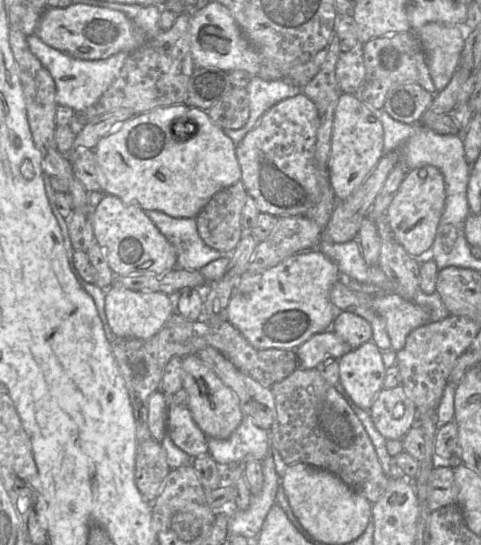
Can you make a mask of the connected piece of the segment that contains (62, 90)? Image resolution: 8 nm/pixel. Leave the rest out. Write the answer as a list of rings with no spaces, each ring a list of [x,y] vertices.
[[[38,35],[27,37],[31,52],[49,71],[56,85],[56,102],[58,106],[67,106],[77,113],[83,113],[95,104],[118,77],[125,62],[132,52],[121,51],[101,60],[82,60],[65,54],[44,43]]]

